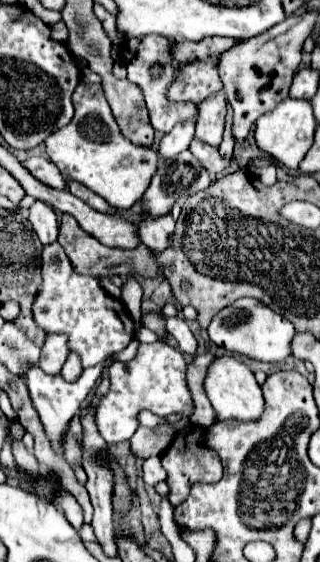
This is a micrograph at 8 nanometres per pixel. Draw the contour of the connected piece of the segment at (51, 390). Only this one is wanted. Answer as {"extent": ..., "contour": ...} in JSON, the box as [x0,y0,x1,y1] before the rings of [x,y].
{"extent":[26,367,102,453],"contour":[[[32,367],[32,371],[28,371],[26,375],[26,385],[34,403],[34,409],[40,415],[40,421],[44,425],[44,431],[52,443],[52,449],[62,453],[64,451],[64,435],[68,429],[70,419],[80,411],[80,403],[88,397],[88,393],[92,391],[96,379],[102,375],[102,367],[92,367],[92,369],[84,369],[84,373],[74,381],[74,383],[66,383],[60,375],[52,377],[52,375],[44,375],[44,371],[40,371],[40,367]]]}

